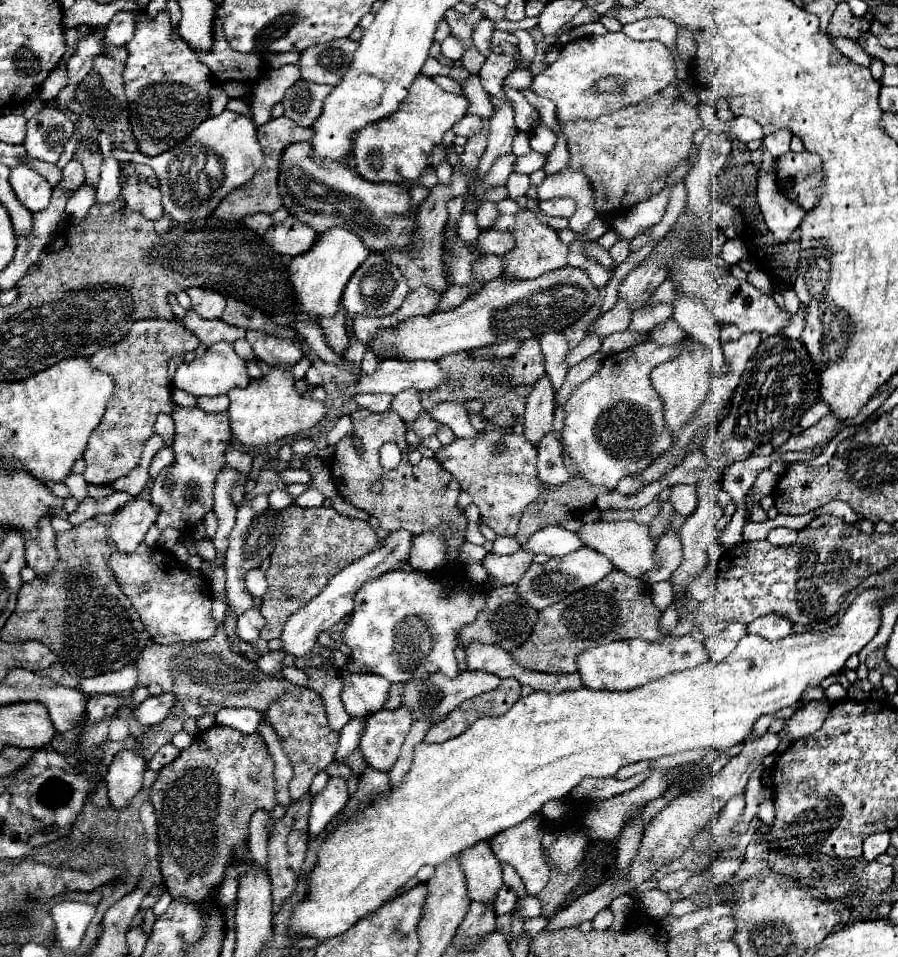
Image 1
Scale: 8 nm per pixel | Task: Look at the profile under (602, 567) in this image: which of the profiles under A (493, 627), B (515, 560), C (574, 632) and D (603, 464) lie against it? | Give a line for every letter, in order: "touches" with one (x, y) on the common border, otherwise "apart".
A: touches (526, 599)
B: touches (523, 573)
C: touches (577, 590)
D: apart

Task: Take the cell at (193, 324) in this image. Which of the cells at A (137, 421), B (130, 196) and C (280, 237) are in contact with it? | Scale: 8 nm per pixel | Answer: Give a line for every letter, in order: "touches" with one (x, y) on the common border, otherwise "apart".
A: touches (190, 331)
B: apart
C: apart

